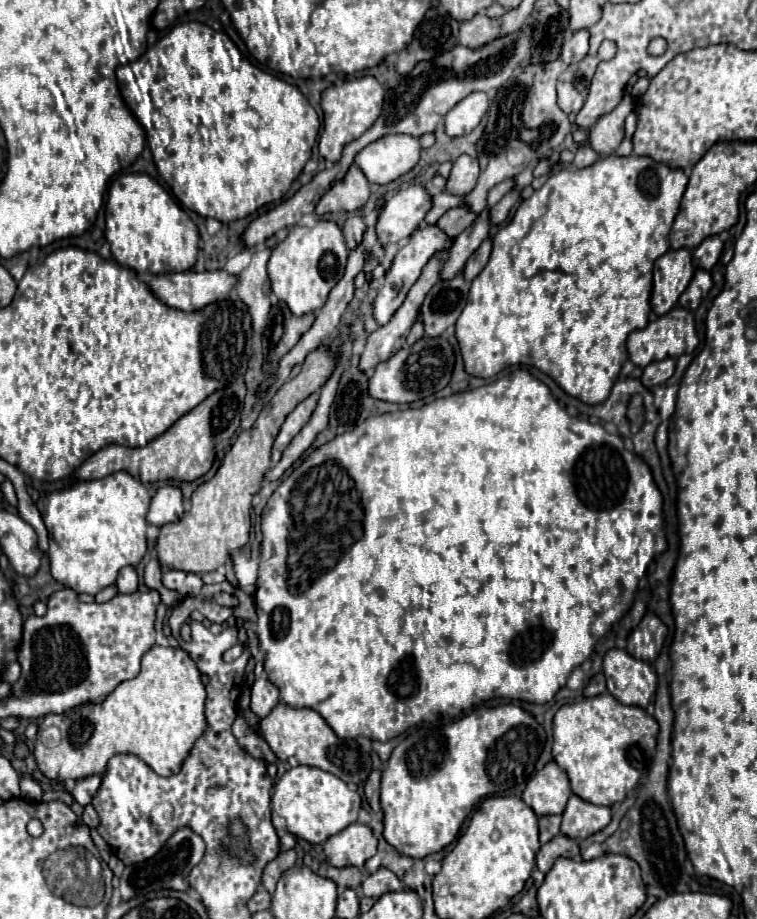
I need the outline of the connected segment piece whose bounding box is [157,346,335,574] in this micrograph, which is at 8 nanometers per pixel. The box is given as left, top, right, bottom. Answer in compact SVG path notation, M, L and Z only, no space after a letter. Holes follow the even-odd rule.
M317 348L311 352L301 368L301 372L287 384L283 384L277 394L269 400L267 408L261 412L263 416L255 422L257 428L247 430L239 436L239 440L231 446L223 464L219 466L213 480L201 484L191 496L191 510L175 524L165 524L157 538L157 558L161 566L171 570L183 570L193 574L213 572L219 566L227 564L239 548L249 542L251 532L251 498L259 492L263 476L271 470L271 446L275 436L279 434L281 424L287 414L309 394L313 394L323 382L331 376L335 368L335 360L329 358L327 348ZM245 522L249 526L247 532L235 528L235 524Z

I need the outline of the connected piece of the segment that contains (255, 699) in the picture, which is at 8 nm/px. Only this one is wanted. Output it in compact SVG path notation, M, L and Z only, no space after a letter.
M265 678L255 680L255 684L251 688L251 710L259 718L263 718L263 716L267 716L273 710L273 706L277 702L279 702L277 688L269 680L265 680Z

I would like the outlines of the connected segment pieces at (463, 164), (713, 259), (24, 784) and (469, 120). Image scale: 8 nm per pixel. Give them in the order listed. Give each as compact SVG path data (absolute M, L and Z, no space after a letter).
M461 156L455 160L451 178L447 182L449 194L469 194L479 178L479 162L471 156Z
M709 236L707 240L703 240L703 244L699 244L693 250L695 266L703 268L703 270L711 270L719 260L721 250L723 250L723 242L717 236Z
M21 778L20 780L20 790L22 797L33 803L38 803L42 801L43 790L39 783L32 778Z
M473 92L467 98L463 98L457 106L453 106L445 116L445 132L449 136L465 136L473 128L479 126L483 114L487 112L487 94L485 92Z

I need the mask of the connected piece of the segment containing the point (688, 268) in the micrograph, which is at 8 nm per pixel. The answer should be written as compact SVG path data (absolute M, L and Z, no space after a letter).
M669 250L659 260L655 260L653 268L653 292L651 292L651 308L657 316L667 314L687 284L693 278L693 260L691 252L681 250Z

